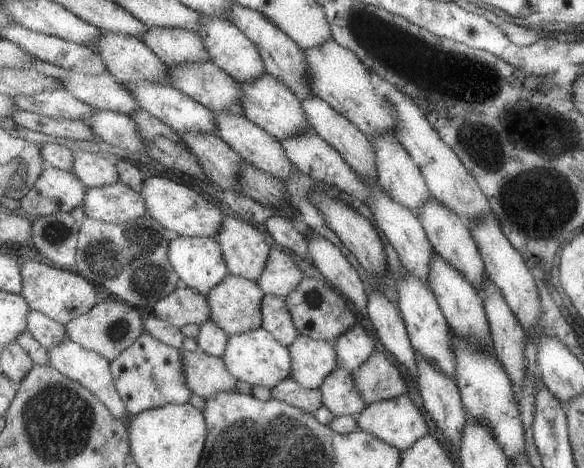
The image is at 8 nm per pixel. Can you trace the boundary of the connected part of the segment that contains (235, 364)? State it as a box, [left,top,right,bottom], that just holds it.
[223,327,293,389]

